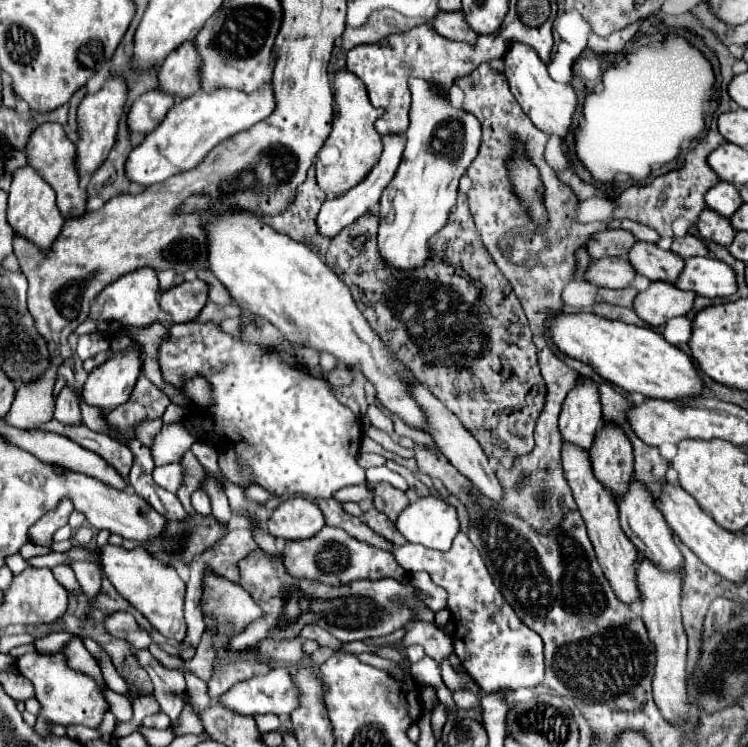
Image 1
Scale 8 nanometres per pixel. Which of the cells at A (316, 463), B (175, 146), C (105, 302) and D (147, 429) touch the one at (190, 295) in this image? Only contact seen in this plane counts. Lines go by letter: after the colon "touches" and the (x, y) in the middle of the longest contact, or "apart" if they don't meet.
A: touches (185, 322)
B: apart
C: touches (158, 301)
D: apart

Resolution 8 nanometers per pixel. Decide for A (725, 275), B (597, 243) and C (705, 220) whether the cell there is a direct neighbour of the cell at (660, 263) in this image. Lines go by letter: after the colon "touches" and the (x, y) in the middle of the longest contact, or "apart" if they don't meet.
A: touches (680, 272)
B: touches (631, 248)
C: apart

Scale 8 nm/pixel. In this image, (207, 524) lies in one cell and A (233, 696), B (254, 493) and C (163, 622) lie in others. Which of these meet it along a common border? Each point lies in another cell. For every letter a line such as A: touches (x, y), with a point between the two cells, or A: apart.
A: apart
B: apart
C: touches (156, 559)

